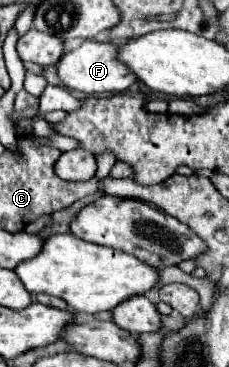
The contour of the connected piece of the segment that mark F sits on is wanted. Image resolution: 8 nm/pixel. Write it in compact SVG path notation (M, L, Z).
M86 40L78 50L66 52L62 60L56 66L60 82L74 90L82 92L86 96L96 96L96 94L116 94L128 90L134 82L138 82L136 74L130 72L130 68L118 58L118 46L112 42L96 42L96 40Z

